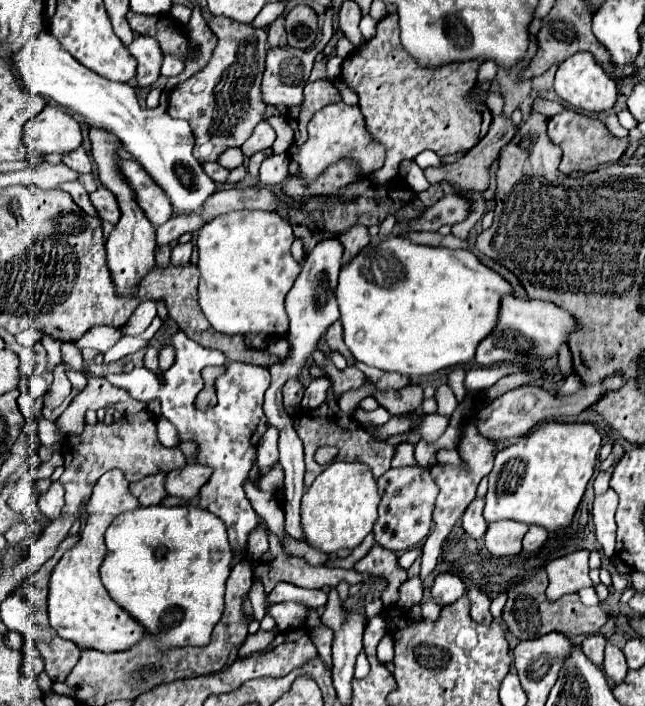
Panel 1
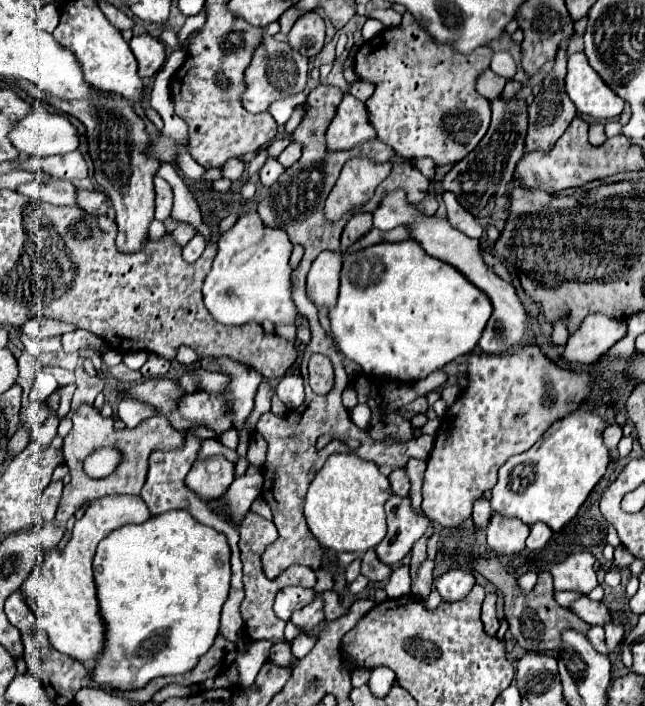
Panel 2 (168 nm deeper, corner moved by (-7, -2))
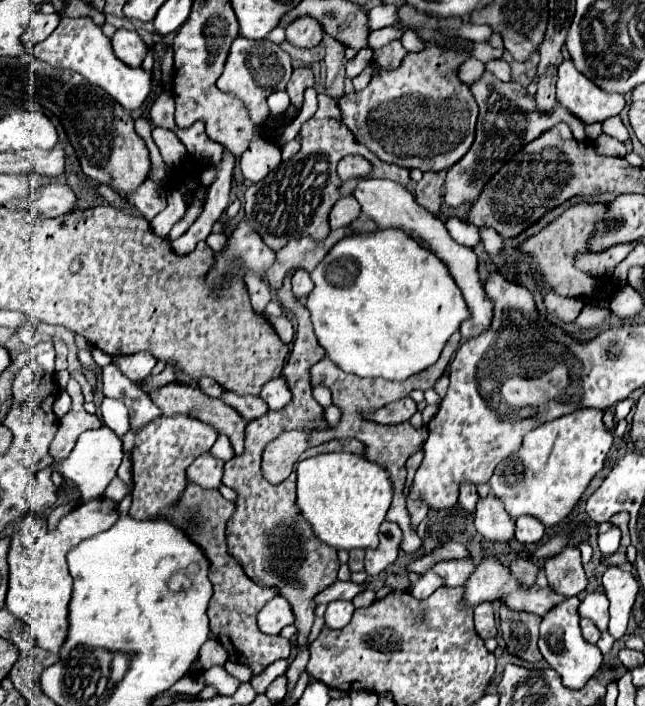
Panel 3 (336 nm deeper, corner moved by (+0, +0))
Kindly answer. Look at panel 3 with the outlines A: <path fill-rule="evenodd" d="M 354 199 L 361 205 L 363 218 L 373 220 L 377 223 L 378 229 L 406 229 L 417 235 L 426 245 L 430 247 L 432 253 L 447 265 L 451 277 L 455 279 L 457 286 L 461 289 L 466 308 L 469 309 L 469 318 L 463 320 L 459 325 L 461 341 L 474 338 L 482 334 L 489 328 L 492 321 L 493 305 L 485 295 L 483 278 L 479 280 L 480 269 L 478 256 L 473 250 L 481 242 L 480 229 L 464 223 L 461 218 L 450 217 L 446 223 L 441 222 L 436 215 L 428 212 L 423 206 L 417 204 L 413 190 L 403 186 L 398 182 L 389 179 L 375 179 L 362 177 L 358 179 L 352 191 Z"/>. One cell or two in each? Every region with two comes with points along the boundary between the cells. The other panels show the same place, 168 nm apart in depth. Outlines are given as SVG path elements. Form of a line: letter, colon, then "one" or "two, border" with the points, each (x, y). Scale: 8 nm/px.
A: two, border (445, 223), (445, 228), (454, 239), (472, 249)

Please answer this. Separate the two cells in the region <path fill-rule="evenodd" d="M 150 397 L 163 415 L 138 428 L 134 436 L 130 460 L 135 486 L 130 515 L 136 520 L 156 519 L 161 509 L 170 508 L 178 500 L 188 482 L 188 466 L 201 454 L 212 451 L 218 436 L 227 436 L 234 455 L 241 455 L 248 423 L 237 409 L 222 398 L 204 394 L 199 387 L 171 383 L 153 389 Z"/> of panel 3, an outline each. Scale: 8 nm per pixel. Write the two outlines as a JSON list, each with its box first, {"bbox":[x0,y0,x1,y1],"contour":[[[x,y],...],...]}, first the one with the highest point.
[{"bbox":[150,383,247,455],"contour":[[[171,383],[150,392],[150,397],[154,404],[161,408],[163,415],[186,414],[193,418],[201,419],[202,422],[213,426],[219,435],[225,435],[231,442],[234,455],[241,455],[244,450],[245,428],[247,421],[243,419],[243,415],[226,404],[222,398],[212,397],[204,394],[199,387],[187,386],[181,383]]]},{"bbox":[130,414,220,520],"contour":[[[186,414],[162,415],[138,428],[130,452],[133,491],[130,515],[136,520],[156,519],[161,509],[170,508],[186,488],[186,470],[201,454],[212,451],[220,436],[201,419]]]}]

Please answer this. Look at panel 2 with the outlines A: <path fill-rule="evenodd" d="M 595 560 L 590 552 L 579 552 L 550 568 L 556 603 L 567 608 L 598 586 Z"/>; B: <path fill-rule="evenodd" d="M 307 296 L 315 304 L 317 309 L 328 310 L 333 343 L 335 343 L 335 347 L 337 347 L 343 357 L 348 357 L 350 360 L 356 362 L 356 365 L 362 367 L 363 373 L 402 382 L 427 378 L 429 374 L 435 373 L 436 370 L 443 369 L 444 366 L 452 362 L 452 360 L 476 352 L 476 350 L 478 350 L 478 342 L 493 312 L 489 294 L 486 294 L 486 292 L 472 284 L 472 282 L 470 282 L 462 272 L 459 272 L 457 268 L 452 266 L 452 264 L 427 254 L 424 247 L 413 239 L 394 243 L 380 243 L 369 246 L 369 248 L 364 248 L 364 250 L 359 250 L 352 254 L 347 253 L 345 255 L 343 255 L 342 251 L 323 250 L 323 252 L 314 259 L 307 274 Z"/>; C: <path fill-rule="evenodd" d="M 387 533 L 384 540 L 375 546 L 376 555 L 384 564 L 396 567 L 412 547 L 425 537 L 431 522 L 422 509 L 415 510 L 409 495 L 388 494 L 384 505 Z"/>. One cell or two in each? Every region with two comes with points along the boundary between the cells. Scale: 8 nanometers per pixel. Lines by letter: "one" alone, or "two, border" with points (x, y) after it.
A: two, border (555, 591), (575, 590), (585, 594)
B: two, border (343, 255), (337, 300), (333, 307), (328, 310)
C: one

